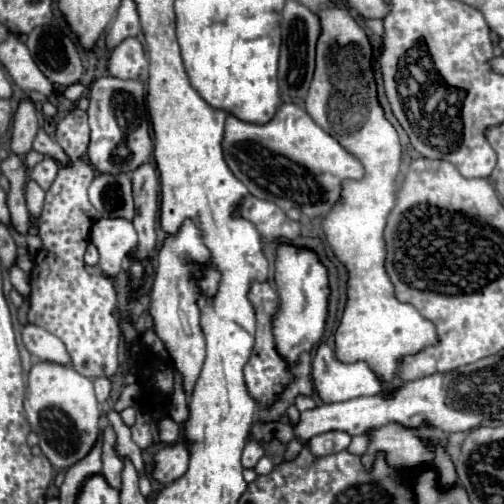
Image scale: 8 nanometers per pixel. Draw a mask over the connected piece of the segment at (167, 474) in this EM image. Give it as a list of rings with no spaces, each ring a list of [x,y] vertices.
[[[186,442],[168,444],[154,454],[154,470],[152,478],[160,484],[170,484],[180,478],[188,468],[188,450]]]

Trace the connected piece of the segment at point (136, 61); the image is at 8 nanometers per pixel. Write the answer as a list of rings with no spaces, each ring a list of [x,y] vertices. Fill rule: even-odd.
[[[126,38],[108,56],[108,72],[116,78],[132,78],[138,82],[148,80],[148,60],[142,44],[136,38]]]

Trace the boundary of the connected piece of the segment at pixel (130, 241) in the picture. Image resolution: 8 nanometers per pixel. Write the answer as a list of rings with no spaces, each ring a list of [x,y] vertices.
[[[102,218],[96,220],[90,230],[90,240],[100,252],[100,268],[116,276],[122,270],[124,258],[138,244],[138,234],[134,226],[122,218]]]

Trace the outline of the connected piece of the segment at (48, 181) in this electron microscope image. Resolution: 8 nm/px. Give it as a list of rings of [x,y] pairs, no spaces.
[[[46,156],[40,164],[34,166],[34,170],[30,172],[30,178],[34,178],[42,190],[48,190],[52,186],[52,182],[56,180],[58,170],[60,170],[60,164],[54,158]]]

